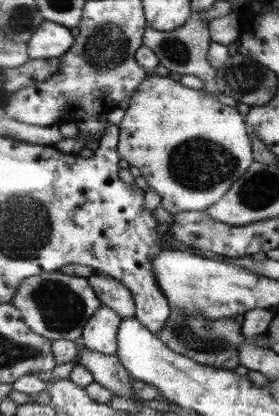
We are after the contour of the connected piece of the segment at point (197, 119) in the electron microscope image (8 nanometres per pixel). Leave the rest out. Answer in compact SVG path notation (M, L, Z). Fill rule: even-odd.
M148 73L138 90L134 90L129 105L124 119L117 126L121 132L117 146L118 155L128 164L140 169L149 186L161 196L162 202L159 206L172 216L180 212L210 209L248 172L250 164L254 162L252 142L242 114L226 104L221 104L204 90L190 89L170 77Z

